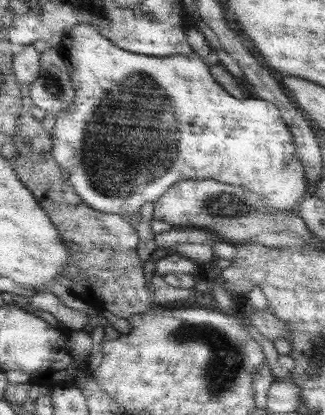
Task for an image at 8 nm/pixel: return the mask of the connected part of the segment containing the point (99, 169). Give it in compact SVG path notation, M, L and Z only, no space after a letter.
M87 24L78 25L69 30L63 36L60 45L57 46L57 53L68 64L69 79L73 89L75 89L75 98L73 98L73 104L67 110L63 110L61 114L56 116L51 134L51 154L55 163L59 165L61 171L68 178L69 185L73 187L73 190L87 206L105 214L120 214L125 220L136 226L141 219L139 208L143 204L146 202L154 203L169 186L177 184L181 180L191 180L193 178L193 180L213 180L221 182L221 184L240 186L245 190L251 191L254 195L260 196L266 202L269 210L298 212L300 203L309 193L309 186L307 185L307 179L305 179L304 167L296 157L293 135L286 122L283 122L281 112L271 102L266 102L256 97L237 99L229 95L213 79L211 71L209 71L209 68L197 53L194 52L189 54L189 56L177 54L177 56L165 58L134 54L113 45L99 31L95 30L95 27Z

